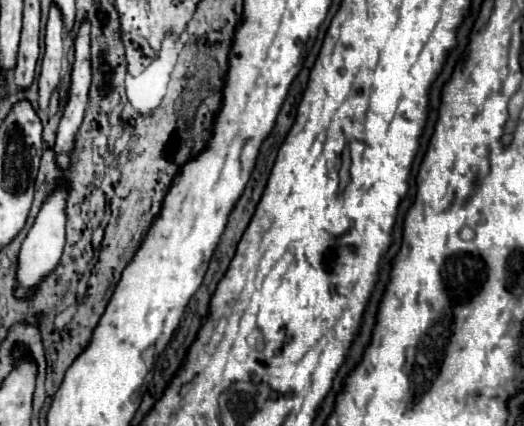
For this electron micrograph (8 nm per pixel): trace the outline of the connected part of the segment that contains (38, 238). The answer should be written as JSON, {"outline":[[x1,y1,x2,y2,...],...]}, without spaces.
{"outline":[[58,188,48,196,40,214,36,216,34,226,30,228,28,236,22,242,20,256,18,256,20,264,18,264,18,288,16,288,16,296,20,296,20,298,26,296,60,262,62,248,66,242,66,196,68,196,66,188]]}

